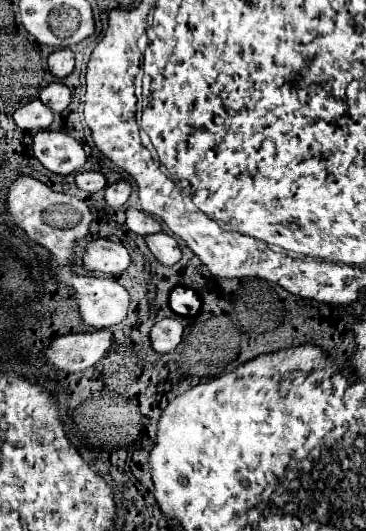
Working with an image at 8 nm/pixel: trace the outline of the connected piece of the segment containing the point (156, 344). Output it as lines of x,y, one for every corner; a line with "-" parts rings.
162,319
150,329
150,343
156,353
170,353
182,339
182,323
176,319

